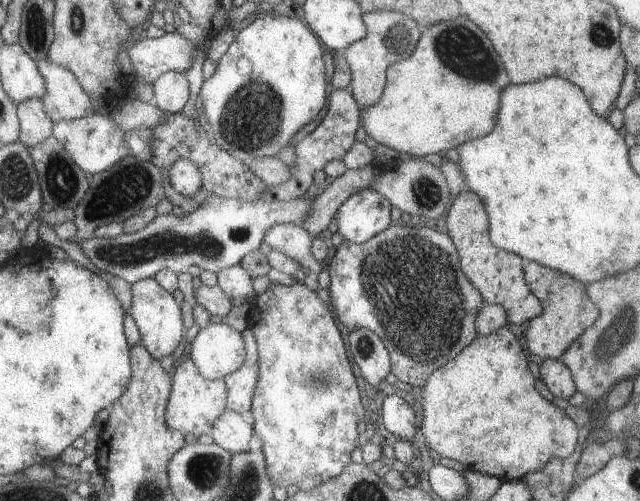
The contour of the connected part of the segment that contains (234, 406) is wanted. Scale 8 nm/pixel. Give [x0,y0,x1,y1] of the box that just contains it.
[224,326,257,414]

